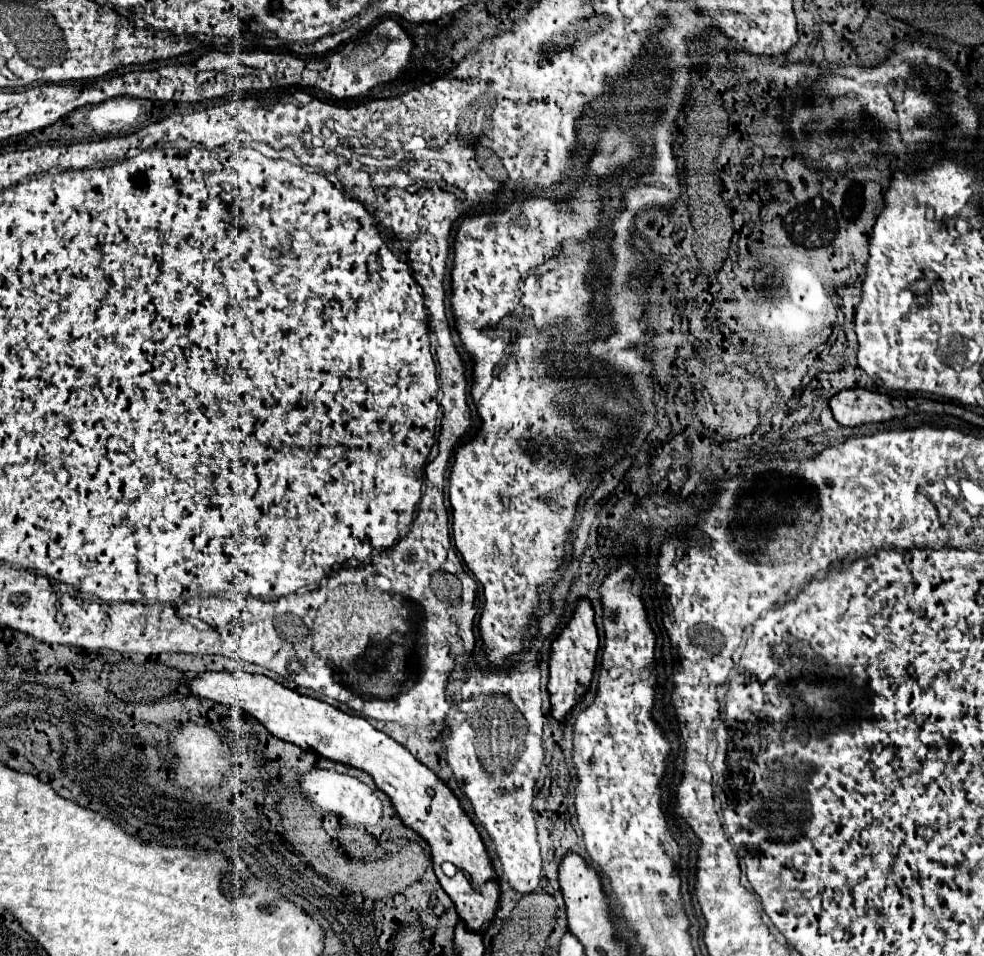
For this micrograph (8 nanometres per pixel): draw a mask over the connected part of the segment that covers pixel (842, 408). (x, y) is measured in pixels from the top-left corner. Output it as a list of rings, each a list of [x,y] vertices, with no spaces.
[[[867,389],[841,391],[831,399],[829,405],[833,409],[833,417],[845,427],[883,423],[895,417],[905,417],[909,413],[905,397],[879,395]]]

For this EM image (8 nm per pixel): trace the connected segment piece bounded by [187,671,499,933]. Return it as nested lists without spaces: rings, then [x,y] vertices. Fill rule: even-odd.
[[[205,671],[189,681],[187,691],[189,695],[209,699],[219,705],[239,707],[249,717],[257,719],[277,739],[295,743],[305,751],[319,753],[331,761],[369,773],[377,789],[391,799],[401,823],[415,831],[431,847],[435,875],[443,891],[455,903],[461,921],[477,933],[485,931],[485,925],[489,925],[489,917],[493,917],[493,909],[497,907],[499,899],[499,887],[487,849],[451,789],[431,769],[419,763],[403,745],[371,727],[367,719],[347,715],[325,701],[299,695],[265,675]],[[445,861],[457,867],[455,877],[447,877],[441,871],[441,863]],[[489,879],[491,889],[485,885]],[[475,887],[479,887],[479,891],[475,891]]]

